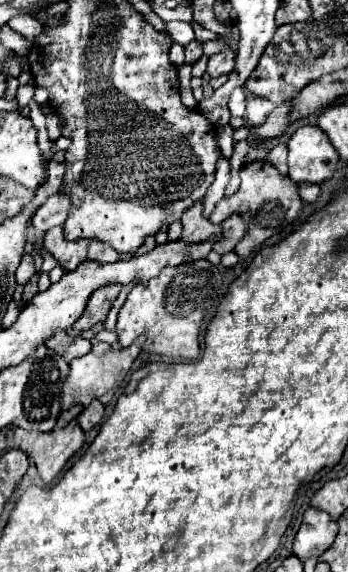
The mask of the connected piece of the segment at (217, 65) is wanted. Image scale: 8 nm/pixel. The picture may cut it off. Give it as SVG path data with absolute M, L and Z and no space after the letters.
M224 50L224 52L216 54L216 56L210 56L208 74L212 78L218 78L222 74L230 74L232 68L234 68L234 58L236 58L236 54L232 50Z

